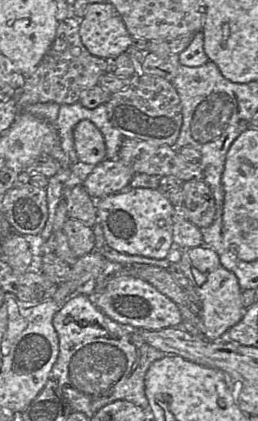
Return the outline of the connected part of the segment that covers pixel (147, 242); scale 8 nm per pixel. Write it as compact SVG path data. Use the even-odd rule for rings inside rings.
M132 188L95 200L98 221L112 249L154 259L165 259L174 243L174 206L159 189Z

